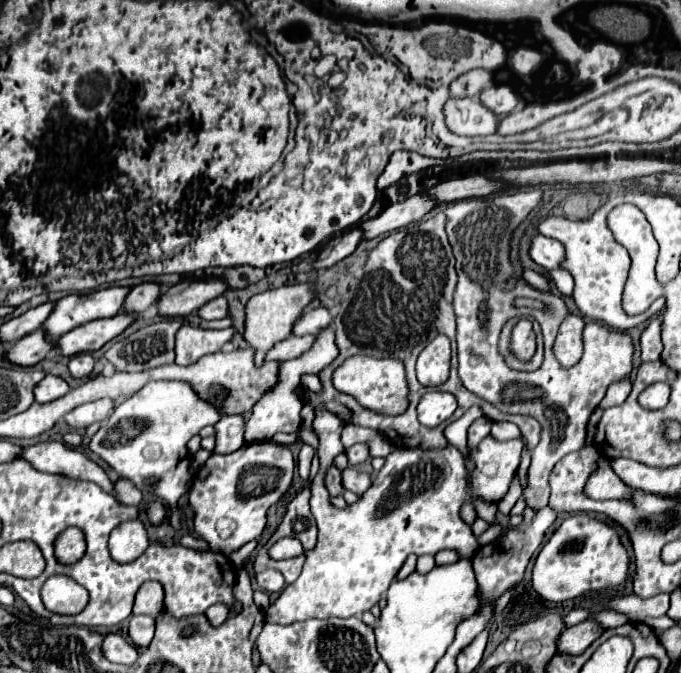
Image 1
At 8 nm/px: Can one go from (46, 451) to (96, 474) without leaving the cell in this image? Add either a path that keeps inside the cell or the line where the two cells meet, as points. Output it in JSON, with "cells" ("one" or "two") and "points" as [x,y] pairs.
{"cells":"one","points":[[72,459]]}

